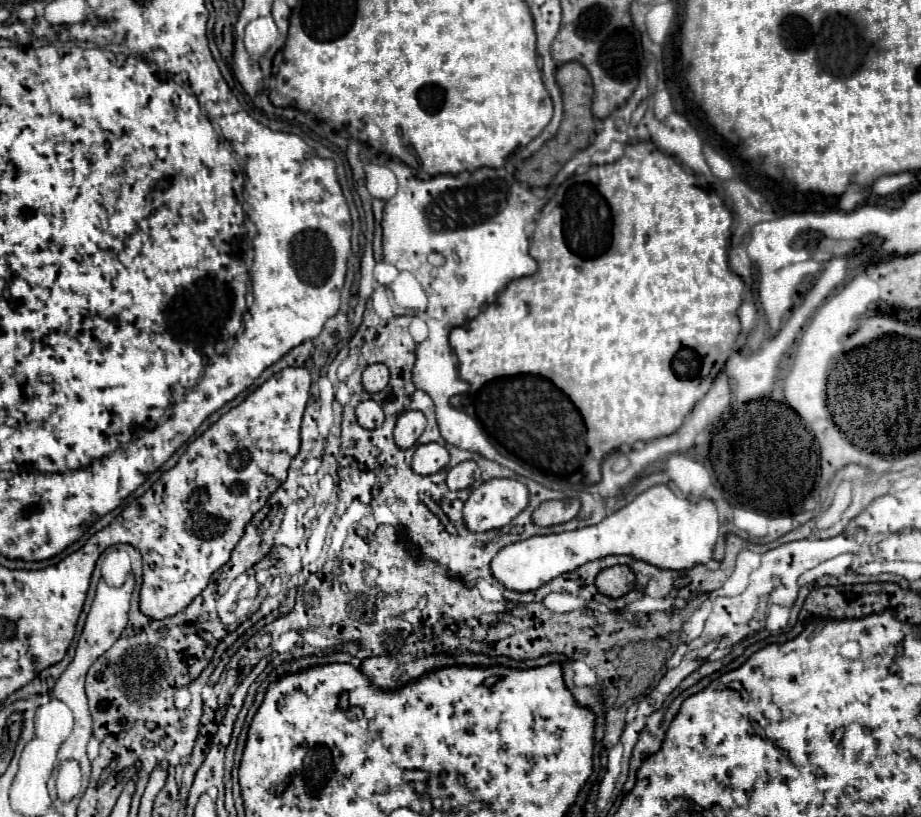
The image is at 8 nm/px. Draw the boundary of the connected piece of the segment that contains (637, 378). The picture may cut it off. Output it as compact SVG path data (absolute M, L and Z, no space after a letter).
M630 143L620 161L612 165L590 167L590 171L582 175L568 177L554 193L554 197L546 203L536 221L536 233L530 241L530 255L538 261L538 271L532 277L512 281L498 297L494 305L482 311L466 325L453 328L449 335L450 346L458 357L458 373L460 379L470 383L470 391L478 391L478 387L486 387L492 379L506 379L512 375L540 375L550 379L560 391L564 391L570 401L578 407L584 423L586 423L586 445L588 453L584 455L584 475L594 477L598 481L598 467L604 455L620 449L624 443L632 445L636 441L650 441L656 437L672 435L680 429L684 417L694 409L694 405L706 395L716 375L724 369L726 359L732 353L732 345L740 333L738 307L742 303L744 283L738 275L734 275L728 267L728 237L732 227L732 213L726 209L724 201L706 191L692 173L684 171L674 157L658 151L652 143Z

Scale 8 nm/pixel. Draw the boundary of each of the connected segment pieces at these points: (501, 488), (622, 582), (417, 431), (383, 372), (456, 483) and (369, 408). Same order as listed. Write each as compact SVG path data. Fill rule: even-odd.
M490 479L474 489L462 515L468 531L502 529L528 505L528 489L516 479Z
M616 565L616 567L608 567L604 571L598 573L596 577L596 589L612 599L618 599L626 593L630 593L634 589L636 577L630 571L630 567L626 565Z
M406 411L396 421L394 443L400 449L408 449L418 441L424 429L426 429L426 417L420 411Z
M382 363L368 365L368 367L364 369L364 373L362 373L362 385L364 385L364 389L366 389L370 395L382 391L382 389L388 385L388 379L390 379L388 367L382 365Z
M464 461L464 463L460 463L448 471L446 485L450 491L458 491L458 489L472 487L478 479L480 479L478 465L474 461Z
M372 399L368 401L362 401L358 407L356 407L356 417L358 417L358 423L364 427L364 429L376 429L384 423L384 413L380 409L380 405Z

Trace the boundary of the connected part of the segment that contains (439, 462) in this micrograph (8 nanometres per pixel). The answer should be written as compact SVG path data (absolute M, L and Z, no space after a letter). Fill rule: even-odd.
M426 443L418 445L414 459L412 459L412 471L418 475L434 475L440 469L444 469L450 461L450 455L446 447L438 443Z

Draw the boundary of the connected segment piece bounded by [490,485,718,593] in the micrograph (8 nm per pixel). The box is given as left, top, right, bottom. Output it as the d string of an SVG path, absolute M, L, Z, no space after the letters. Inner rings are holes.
M654 485L598 525L558 535L530 537L502 547L492 559L490 569L506 589L518 593L534 591L562 573L570 573L588 561L608 555L630 555L654 567L682 571L694 565L706 565L712 559L716 537L718 513L712 501L702 499L690 503L684 497L676 497L666 485Z

